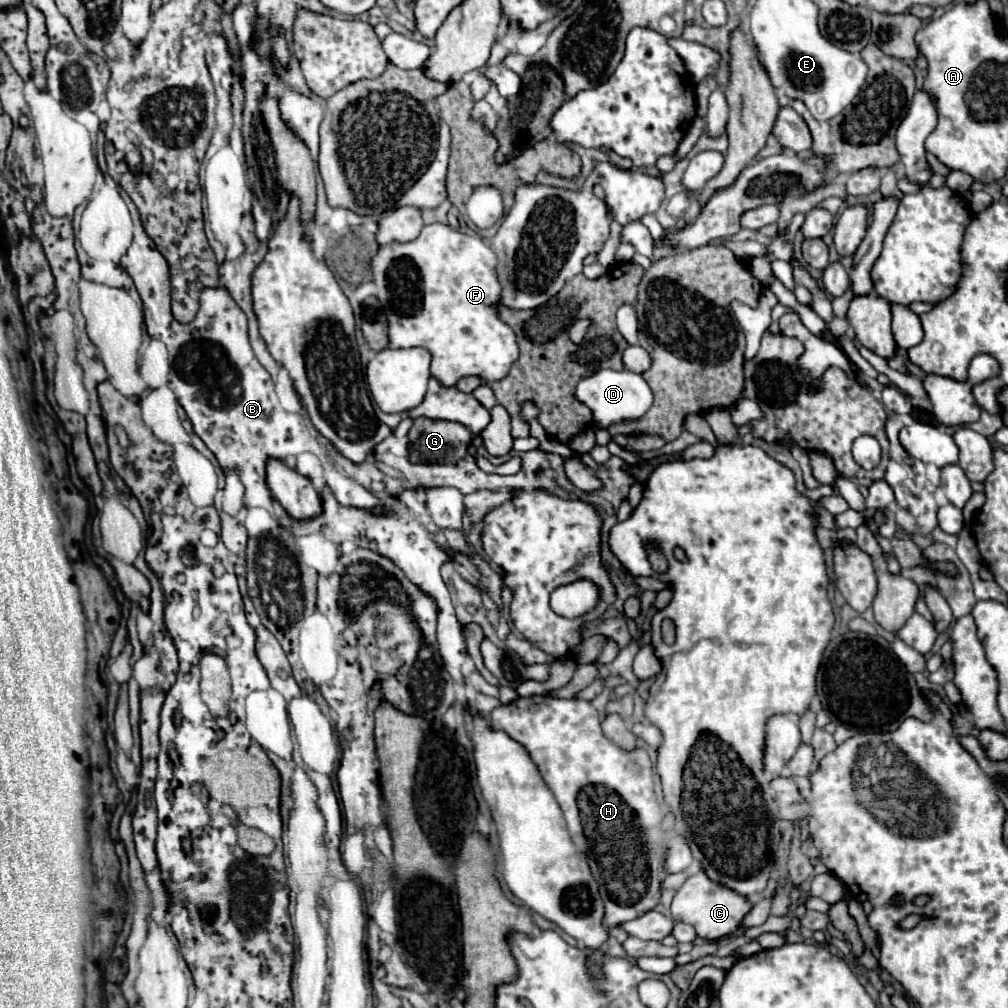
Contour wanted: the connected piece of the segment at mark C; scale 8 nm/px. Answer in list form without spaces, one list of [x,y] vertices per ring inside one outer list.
[[[698,871],[696,875],[688,877],[686,883],[678,889],[678,893],[672,899],[670,911],[672,911],[674,921],[684,921],[696,929],[698,937],[714,941],[714,939],[734,933],[740,927],[742,917],[750,911],[750,903],[738,893],[710,881],[704,871]]]

